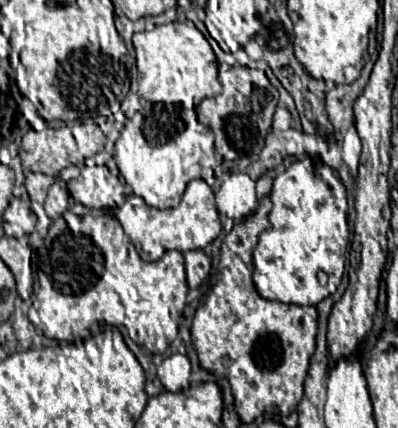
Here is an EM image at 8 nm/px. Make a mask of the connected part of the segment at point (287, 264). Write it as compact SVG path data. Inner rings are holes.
M310 157L296 161L284 173L274 179L272 185L272 211L268 215L270 229L260 235L260 241L254 249L254 285L264 299L276 299L290 305L310 307L318 305L330 297L342 283L346 271L346 247L348 247L348 205L344 185L334 169L328 169L322 161L312 161ZM318 273L326 273L328 281L322 285Z

